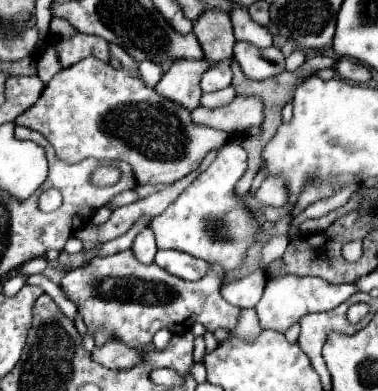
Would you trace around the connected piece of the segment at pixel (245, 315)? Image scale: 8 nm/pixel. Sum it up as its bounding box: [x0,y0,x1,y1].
[232,308,262,340]

